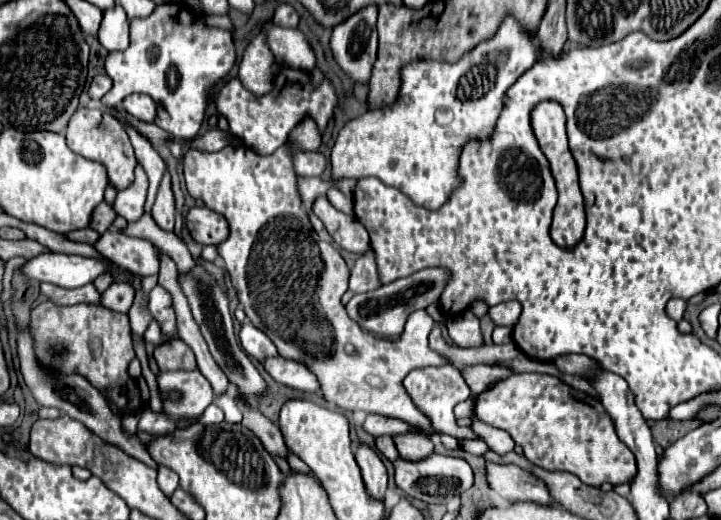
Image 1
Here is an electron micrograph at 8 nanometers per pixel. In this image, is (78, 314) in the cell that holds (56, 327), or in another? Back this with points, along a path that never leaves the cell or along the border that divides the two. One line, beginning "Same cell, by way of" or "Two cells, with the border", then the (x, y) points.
Same cell, by way of (65, 320)

